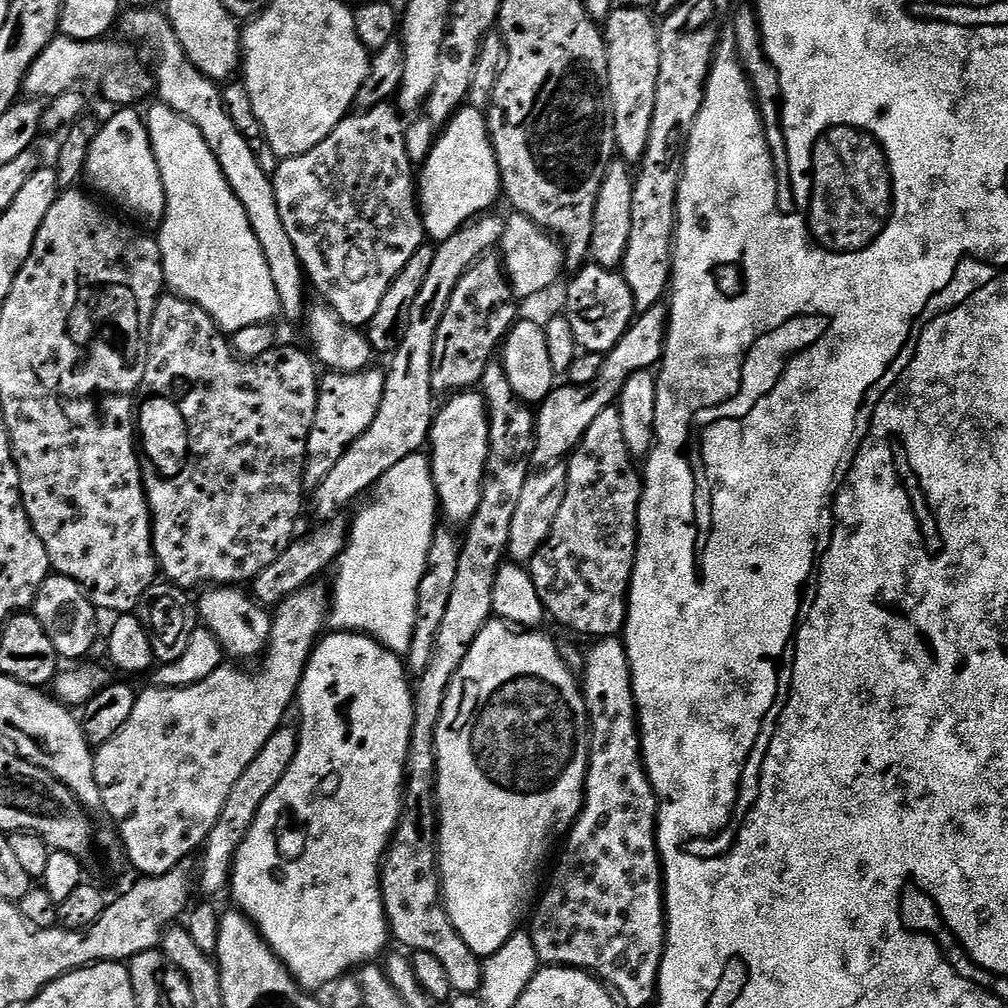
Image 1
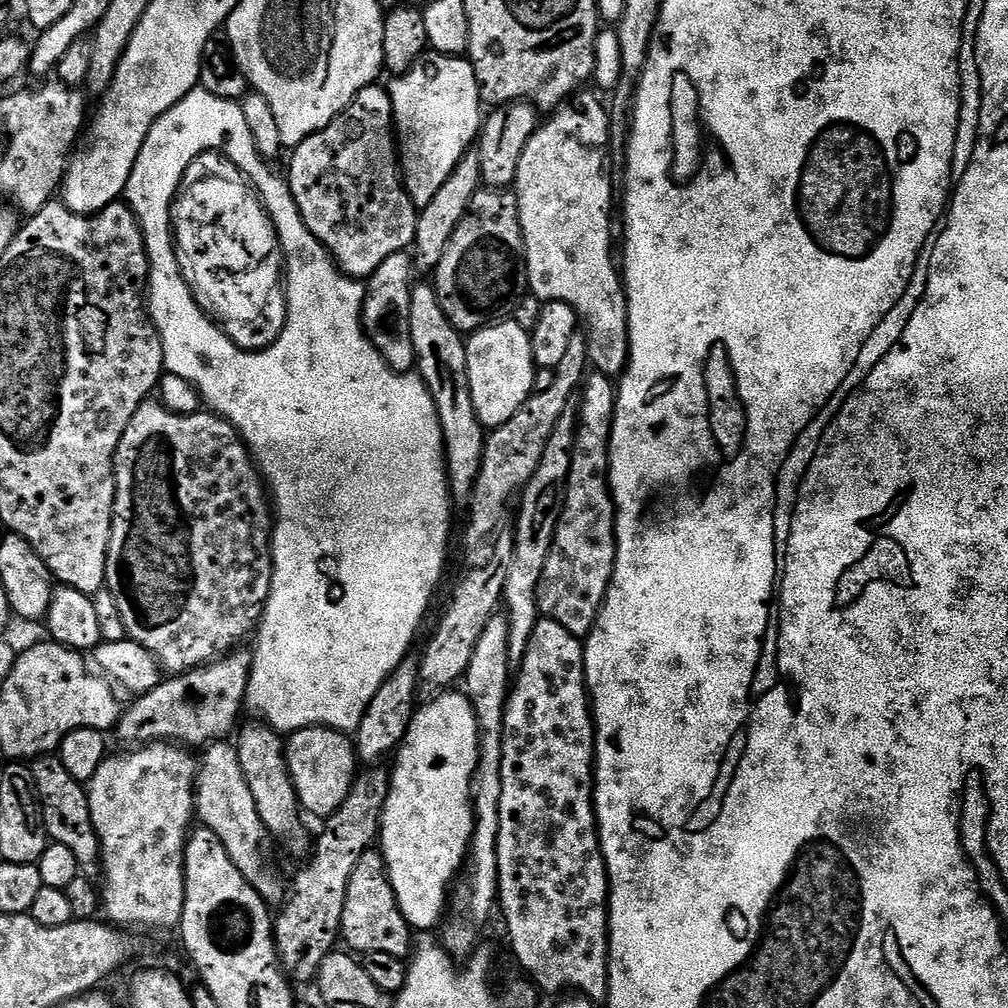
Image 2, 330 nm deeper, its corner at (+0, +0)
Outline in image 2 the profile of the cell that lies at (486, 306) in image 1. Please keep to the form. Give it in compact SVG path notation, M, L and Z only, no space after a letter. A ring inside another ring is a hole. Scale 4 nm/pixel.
M481 187L470 202L468 215L458 222L434 273L434 287L442 314L446 314L461 334L476 332L505 315L514 298L521 295L520 284L522 288L525 280L524 235L520 233L516 193Z

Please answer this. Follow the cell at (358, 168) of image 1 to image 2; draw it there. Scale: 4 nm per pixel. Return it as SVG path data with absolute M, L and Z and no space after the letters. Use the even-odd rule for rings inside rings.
M369 86L364 88L333 118L330 126L326 126L321 132L314 133L310 138L306 138L297 148L291 149L290 156L292 156L292 161L288 164L288 172L286 171L288 189L294 198L295 211L300 211L298 220L308 227L310 234L314 234L314 238L318 238L318 242L322 247L332 255L332 261L335 262L337 268L345 276L353 278L367 278L372 276L374 270L378 270L378 266L382 266L382 262L386 262L386 258L390 258L390 254L398 254L399 252L411 249L416 243L416 217L418 209L416 209L414 202L404 188L402 169L398 163L398 141L394 135L392 98L387 87L380 87Z

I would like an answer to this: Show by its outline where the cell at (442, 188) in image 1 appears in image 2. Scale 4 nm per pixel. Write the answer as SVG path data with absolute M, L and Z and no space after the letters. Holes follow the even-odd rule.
M429 51L414 63L393 84L390 84L394 135L398 141L398 163L402 169L404 188L416 209L430 206L434 194L438 194L442 182L450 178L450 170L473 147L482 127L482 101L472 63L467 58L444 56L441 52Z

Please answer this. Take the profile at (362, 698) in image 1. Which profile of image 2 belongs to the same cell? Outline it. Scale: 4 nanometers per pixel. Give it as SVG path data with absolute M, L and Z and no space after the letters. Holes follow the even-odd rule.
M303 728L291 733L286 740L288 773L292 776L292 785L296 787L296 796L305 813L313 812L319 818L333 816L346 802L352 782L358 774L358 761L353 741L343 732L332 728Z

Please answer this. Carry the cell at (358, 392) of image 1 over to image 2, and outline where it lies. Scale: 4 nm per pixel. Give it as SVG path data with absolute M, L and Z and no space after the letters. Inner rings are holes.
M407 251L390 254L364 284L362 323L369 342L395 372L411 372L416 363L414 338L410 338L410 294L414 283L414 260Z

